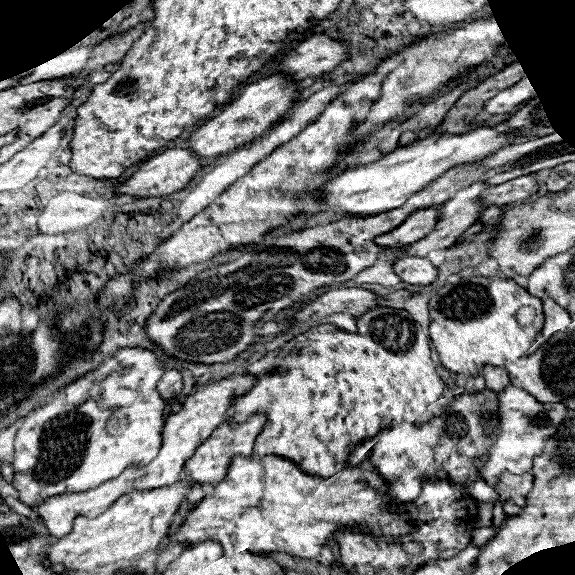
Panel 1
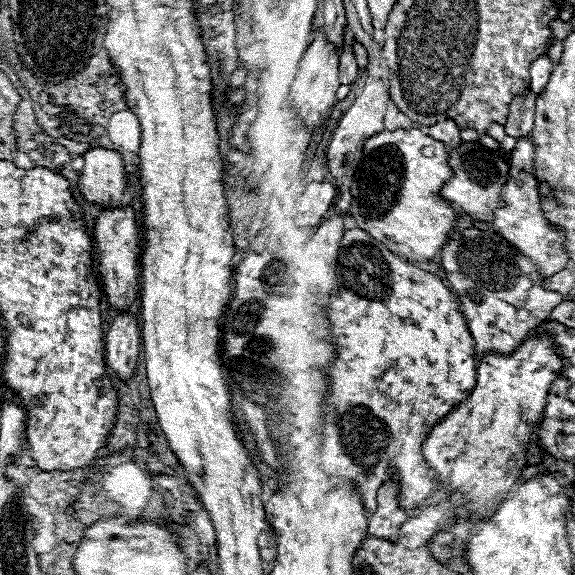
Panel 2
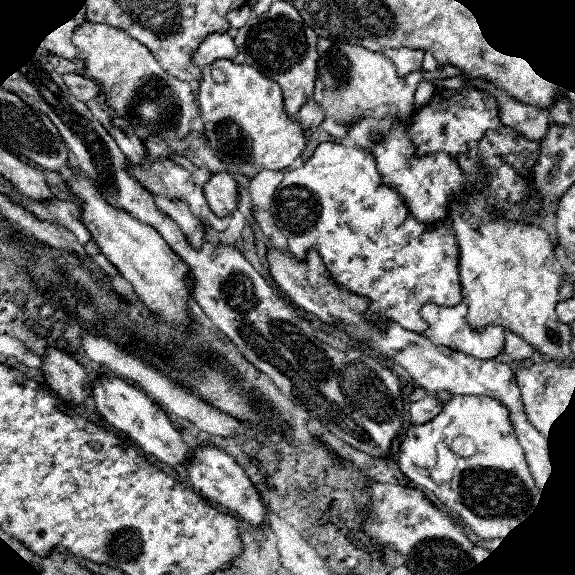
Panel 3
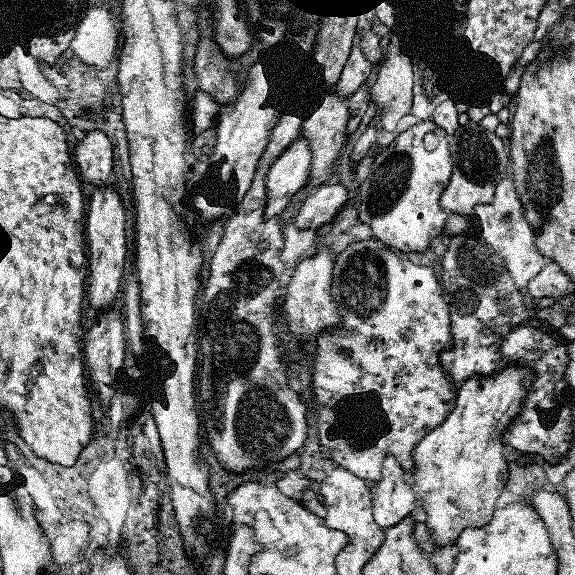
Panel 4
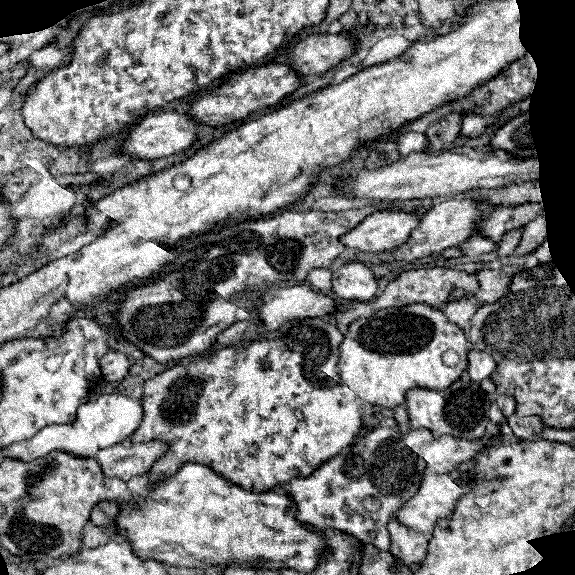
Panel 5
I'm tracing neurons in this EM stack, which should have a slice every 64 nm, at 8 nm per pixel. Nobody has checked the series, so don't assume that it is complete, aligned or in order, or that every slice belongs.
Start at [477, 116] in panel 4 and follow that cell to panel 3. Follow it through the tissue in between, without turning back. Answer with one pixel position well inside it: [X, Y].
[238, 18]

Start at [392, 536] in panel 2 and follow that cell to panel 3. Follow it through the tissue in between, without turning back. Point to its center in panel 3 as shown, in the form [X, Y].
[448, 326]

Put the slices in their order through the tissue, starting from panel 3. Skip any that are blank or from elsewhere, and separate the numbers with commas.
3, 1, 4, 5, 2

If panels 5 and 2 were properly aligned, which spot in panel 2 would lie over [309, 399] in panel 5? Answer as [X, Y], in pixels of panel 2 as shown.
[404, 306]

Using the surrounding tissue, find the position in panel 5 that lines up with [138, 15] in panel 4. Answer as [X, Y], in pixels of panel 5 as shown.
[469, 48]

